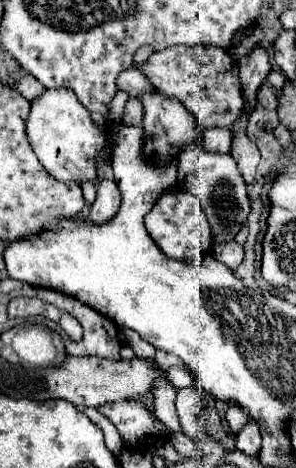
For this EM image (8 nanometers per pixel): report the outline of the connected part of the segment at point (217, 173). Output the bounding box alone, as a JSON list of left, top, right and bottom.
[178,146,250,242]

